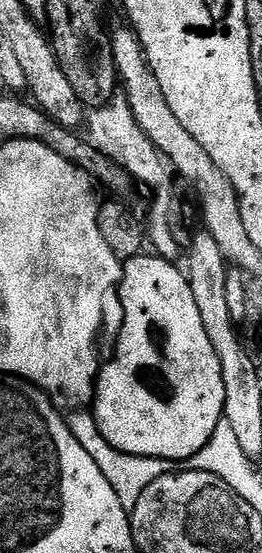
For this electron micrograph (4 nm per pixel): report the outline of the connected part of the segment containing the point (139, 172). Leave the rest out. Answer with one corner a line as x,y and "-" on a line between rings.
120,90
108,103
93,107
86,116
87,128
86,139
90,144
100,150
105,157
116,162
137,183
141,185
143,183
153,189
152,204
148,210
148,222
146,221
146,238
149,245
151,242
153,246
151,249
157,255
166,261
177,263
181,259
182,249
180,250
180,244
172,230
173,175
154,143
140,130
139,123
136,122
135,115
132,114
126,92

